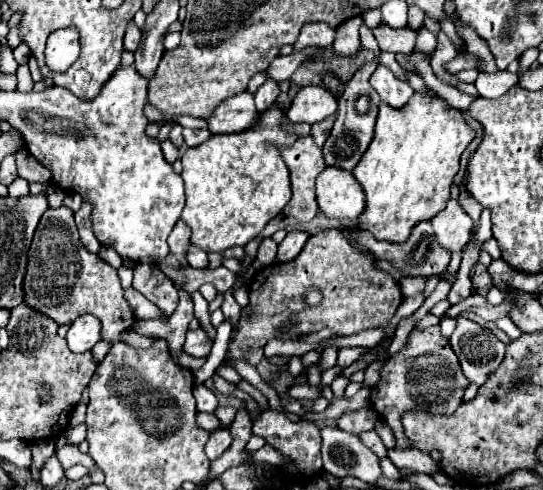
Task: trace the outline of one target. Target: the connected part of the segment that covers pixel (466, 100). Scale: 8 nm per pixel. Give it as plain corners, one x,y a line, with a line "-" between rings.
412,52
410,56
412,56
412,62
416,64
416,68
420,70
424,82
426,82
438,96
442,96
442,98
444,98
452,108
456,108
456,110
462,110
462,112
468,110
468,106
470,106
472,100
474,100
472,96
468,96
468,94
464,94
464,92
460,92
460,90
444,84
442,80
438,80
436,74
432,72
432,68
430,68
430,62
424,58
424,54

